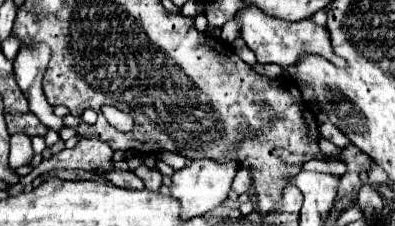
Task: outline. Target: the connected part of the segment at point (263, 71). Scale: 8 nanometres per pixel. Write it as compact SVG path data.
M256 63L252 66L252 69L261 75L265 75L270 78L276 78L281 75L281 67L277 64L260 64Z

